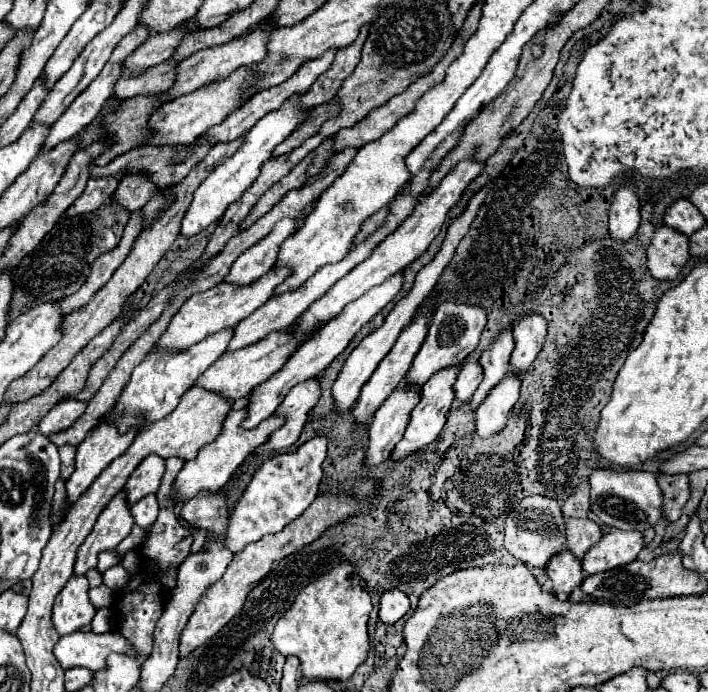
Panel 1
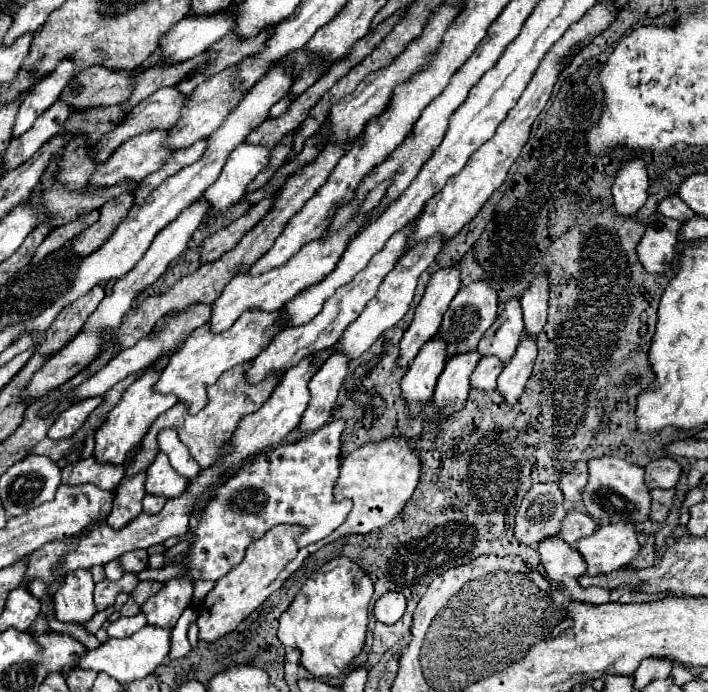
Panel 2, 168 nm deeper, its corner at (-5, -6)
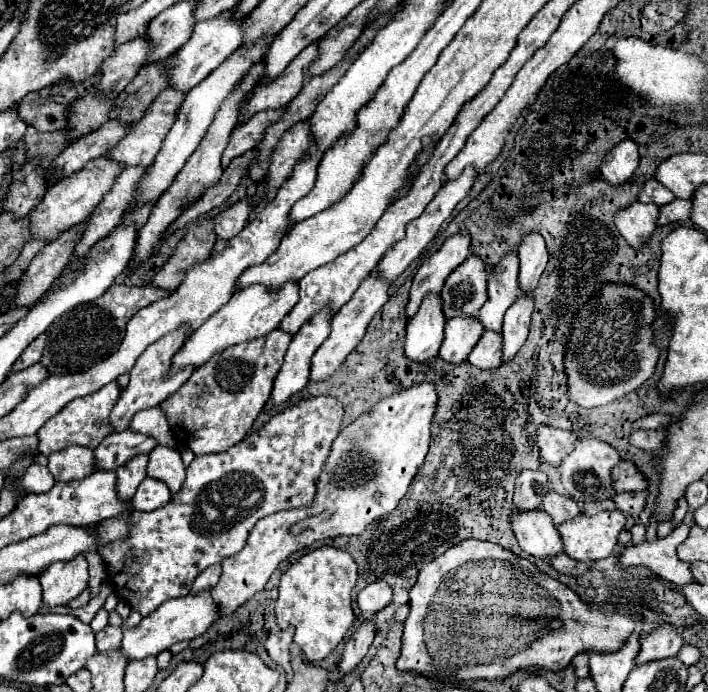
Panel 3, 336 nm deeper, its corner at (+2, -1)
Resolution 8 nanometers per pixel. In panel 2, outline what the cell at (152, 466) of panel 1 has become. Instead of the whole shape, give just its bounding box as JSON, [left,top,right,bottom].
[145,453,189,497]

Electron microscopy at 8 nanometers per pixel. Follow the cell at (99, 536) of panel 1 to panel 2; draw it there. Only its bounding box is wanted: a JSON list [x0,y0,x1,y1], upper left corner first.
[107,471,145,529]

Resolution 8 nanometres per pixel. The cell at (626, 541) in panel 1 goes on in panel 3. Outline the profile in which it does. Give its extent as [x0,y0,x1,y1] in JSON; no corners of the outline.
[558,510,626,562]

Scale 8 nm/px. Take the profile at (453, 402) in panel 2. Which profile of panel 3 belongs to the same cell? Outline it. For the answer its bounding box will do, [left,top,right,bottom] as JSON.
[440,318,484,364]

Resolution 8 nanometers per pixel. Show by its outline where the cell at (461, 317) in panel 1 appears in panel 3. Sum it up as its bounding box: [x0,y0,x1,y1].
[442,256,488,318]

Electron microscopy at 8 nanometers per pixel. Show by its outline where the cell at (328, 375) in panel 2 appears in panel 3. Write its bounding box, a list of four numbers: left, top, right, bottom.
[310,272,390,382]

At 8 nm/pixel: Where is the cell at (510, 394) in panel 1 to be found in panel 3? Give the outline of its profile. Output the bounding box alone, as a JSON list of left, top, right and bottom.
[502,294,534,362]

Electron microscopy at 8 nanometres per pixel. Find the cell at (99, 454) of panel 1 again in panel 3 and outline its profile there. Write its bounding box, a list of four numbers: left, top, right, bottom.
[110,328,192,432]

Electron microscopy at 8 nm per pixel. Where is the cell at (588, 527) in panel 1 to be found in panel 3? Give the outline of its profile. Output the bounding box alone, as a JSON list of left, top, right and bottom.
[542,492,580,526]

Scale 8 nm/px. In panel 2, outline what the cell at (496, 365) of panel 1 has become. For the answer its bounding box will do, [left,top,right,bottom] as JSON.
[477,297,525,363]

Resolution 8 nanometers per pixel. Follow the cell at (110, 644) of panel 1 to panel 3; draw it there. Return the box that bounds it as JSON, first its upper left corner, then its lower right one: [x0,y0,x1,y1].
[120,590,218,662]

